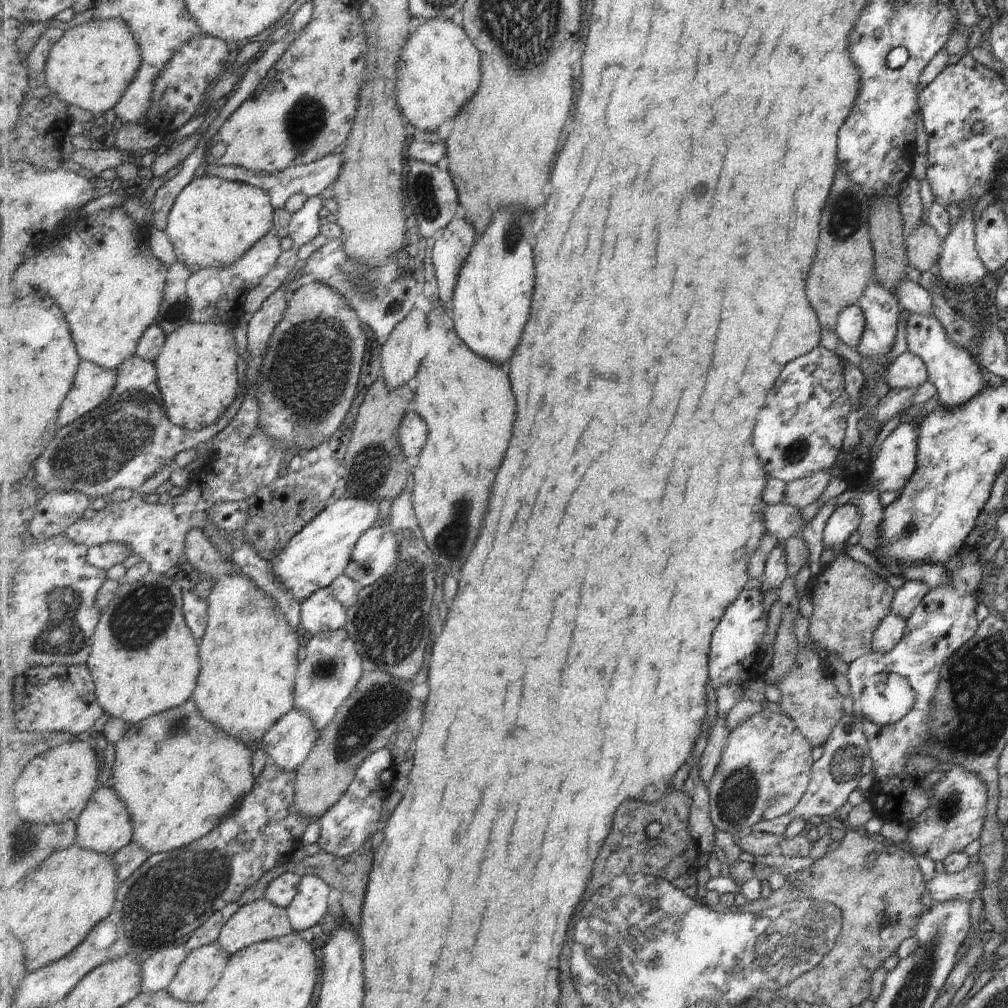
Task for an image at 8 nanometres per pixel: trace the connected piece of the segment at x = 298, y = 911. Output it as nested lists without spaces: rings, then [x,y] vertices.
[[[302,877],[298,895],[287,908],[296,932],[308,935],[309,932],[318,929],[317,924],[325,918],[329,910],[329,894],[331,887],[321,877]]]

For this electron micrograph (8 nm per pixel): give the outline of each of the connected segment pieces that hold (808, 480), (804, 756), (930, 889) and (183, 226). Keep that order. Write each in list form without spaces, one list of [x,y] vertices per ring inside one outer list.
[[[817,471],[806,477],[792,480],[786,486],[786,502],[796,509],[818,500],[821,492],[827,484],[832,473],[829,471]]]
[[[768,709],[753,714],[731,731],[721,764],[708,787],[714,826],[737,837],[759,822],[791,813],[809,781],[811,748],[805,740],[789,715]]]
[[[969,862],[961,872],[953,874],[934,872],[923,886],[932,904],[959,900],[971,903],[975,896],[981,895],[983,877],[982,864]]]
[[[200,173],[195,180],[185,187],[168,218],[167,234],[173,243],[179,261],[183,261],[192,273],[201,269],[222,269],[235,264],[254,244],[275,230],[275,208],[269,195],[253,185],[228,181],[219,177]]]

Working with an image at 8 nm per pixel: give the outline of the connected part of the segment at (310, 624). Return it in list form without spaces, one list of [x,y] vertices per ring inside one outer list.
[[[325,587],[302,602],[302,626],[312,635],[345,628],[347,610],[334,595],[331,587]]]

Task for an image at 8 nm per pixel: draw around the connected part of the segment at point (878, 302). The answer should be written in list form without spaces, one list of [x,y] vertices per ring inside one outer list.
[[[871,279],[856,302],[865,322],[856,346],[863,359],[881,359],[893,346],[895,326],[901,310],[896,298]]]

